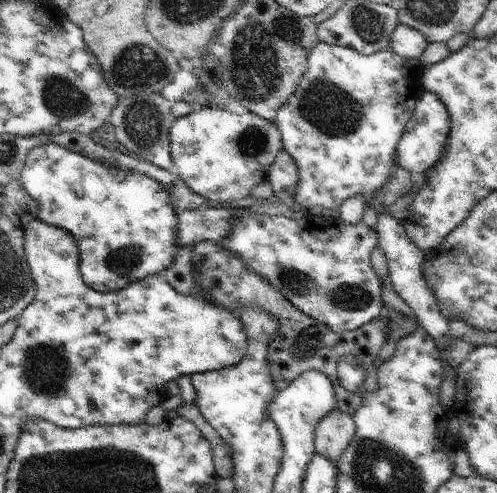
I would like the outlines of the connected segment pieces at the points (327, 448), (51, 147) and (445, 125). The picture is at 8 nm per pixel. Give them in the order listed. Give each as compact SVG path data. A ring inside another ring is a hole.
M338 407L332 408L316 426L316 452L336 463L340 454L348 448L354 433L355 422L351 415L342 412Z
M44 144L28 152L21 170L22 186L38 203L38 220L66 230L74 236L80 254L82 280L96 292L119 291L153 274L162 274L178 254L178 215L164 186L148 174L124 172L57 144Z
M423 92L416 101L412 118L407 122L405 131L397 146L397 163L410 174L424 174L432 169L444 156L450 136L450 114L442 100L431 92Z

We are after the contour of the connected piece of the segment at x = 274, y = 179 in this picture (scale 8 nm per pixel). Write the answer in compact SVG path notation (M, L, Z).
M282 150L280 154L276 156L276 160L274 160L269 170L267 180L272 185L273 195L276 196L281 203L287 206L292 206L295 203L300 204L300 202L296 202L296 190L298 190L298 184L300 184L300 172L298 165L296 165L294 158L290 156L289 152Z

